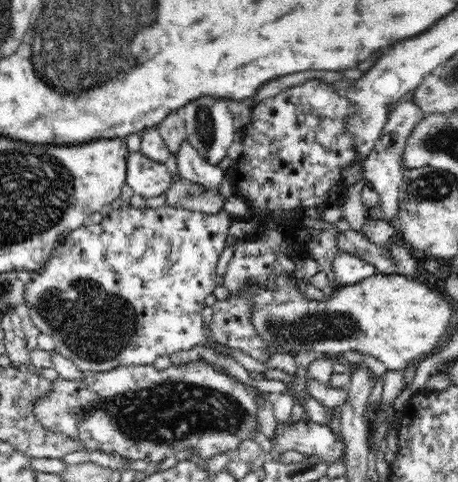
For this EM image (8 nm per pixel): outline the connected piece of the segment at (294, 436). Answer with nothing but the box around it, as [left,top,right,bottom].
[271,415,345,465]

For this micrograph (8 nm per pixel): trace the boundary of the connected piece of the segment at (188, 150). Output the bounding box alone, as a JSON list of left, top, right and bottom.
[177,141,223,190]

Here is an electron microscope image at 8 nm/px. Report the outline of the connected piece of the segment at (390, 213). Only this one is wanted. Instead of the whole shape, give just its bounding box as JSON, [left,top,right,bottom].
[361,92,426,224]

